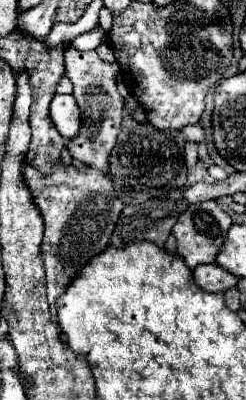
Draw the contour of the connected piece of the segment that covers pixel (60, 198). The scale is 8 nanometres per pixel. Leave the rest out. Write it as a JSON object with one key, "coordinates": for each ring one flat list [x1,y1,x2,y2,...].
{"coordinates":[[59,166,51,176,43,176,39,170,29,168,23,178,45,222,41,258,47,274,47,298,51,306,51,316,57,324,59,296,63,296,67,286,81,272,81,268,109,246,109,238,123,210,123,202,115,196,109,176,97,172,95,168,79,172,73,166]]}

